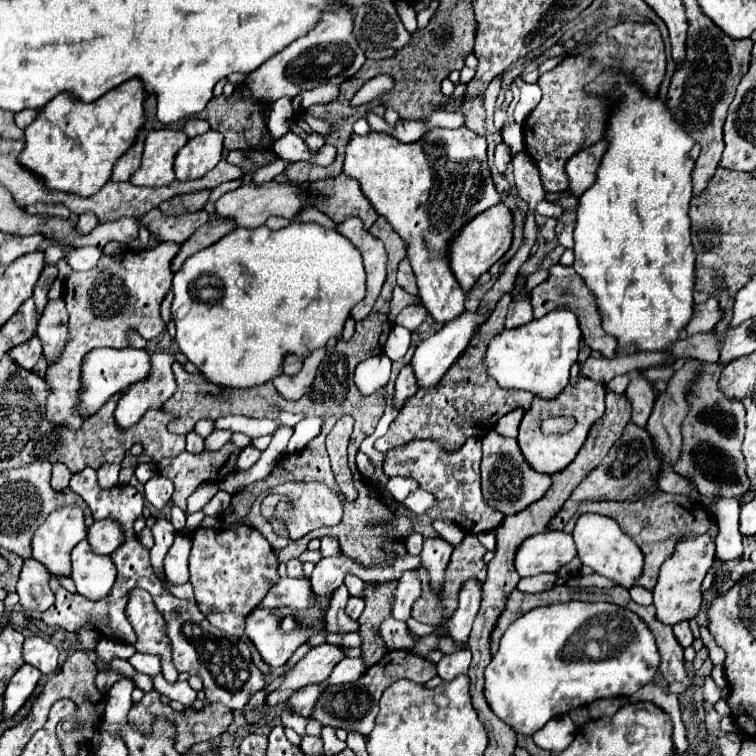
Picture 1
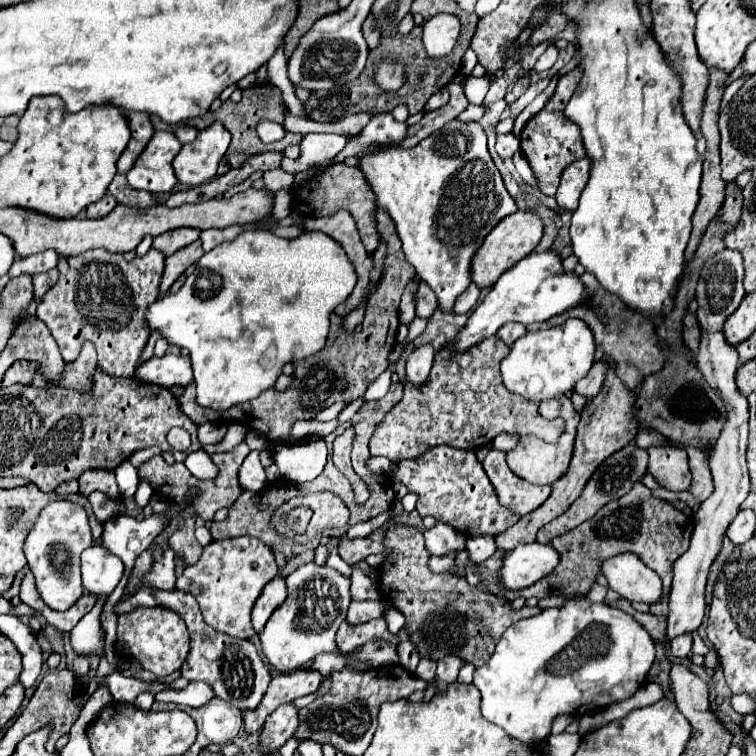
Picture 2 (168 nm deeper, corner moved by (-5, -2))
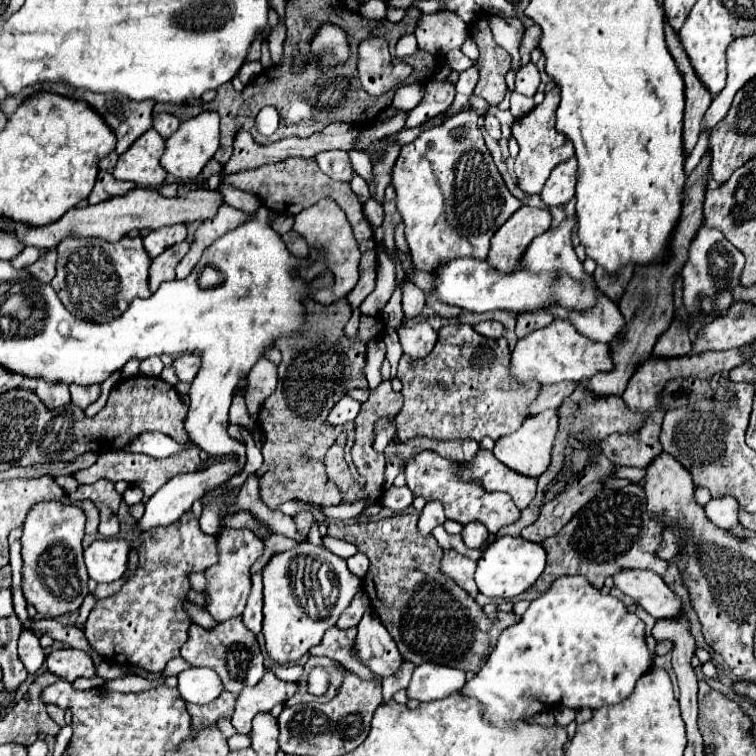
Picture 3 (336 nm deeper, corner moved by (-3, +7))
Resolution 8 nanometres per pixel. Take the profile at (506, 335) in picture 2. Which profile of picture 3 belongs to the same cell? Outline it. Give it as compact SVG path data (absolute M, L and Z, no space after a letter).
M481 321L475 325L475 329L485 335L485 337L491 337L491 339L499 339L503 337L503 323L499 321Z

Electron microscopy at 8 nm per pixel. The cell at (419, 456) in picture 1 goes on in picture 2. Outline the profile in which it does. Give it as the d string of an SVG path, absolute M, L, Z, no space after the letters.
M435 446L427 450L419 460L401 460L391 480L403 482L409 492L417 494L417 512L421 516L433 516L439 522L447 522L463 536L497 536L511 528L519 516L505 506L499 506L497 494L471 450L457 450L449 446Z

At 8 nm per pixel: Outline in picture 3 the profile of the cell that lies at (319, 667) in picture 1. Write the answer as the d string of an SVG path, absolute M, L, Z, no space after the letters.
M267 671L265 677L253 689L243 689L241 695L237 697L235 713L231 719L233 727L243 735L249 733L251 721L259 711L271 711L277 703L287 701L297 691L299 691L299 683L281 681L277 679L275 673Z

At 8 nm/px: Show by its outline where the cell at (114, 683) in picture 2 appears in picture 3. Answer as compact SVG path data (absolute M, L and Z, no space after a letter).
M55 649L47 657L47 669L67 681L77 677L97 677L93 659L79 649Z

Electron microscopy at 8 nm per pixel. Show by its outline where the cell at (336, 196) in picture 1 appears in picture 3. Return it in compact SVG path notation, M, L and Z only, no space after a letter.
M285 159L281 163L275 163L275 165L265 165L265 167L259 167L259 169L251 169L251 171L245 171L245 173L235 173L235 175L225 175L225 185L231 185L235 189L241 189L241 191L251 191L251 193L257 193L261 199L263 199L263 205L267 205L273 213L277 215L297 215L301 213L303 209L315 205L317 201L325 199L325 197L331 197L337 201L337 205L347 213L347 219L353 227L353 233L355 233L355 239L361 247L361 265L359 265L359 271L361 271L361 279L359 283L355 285L353 293L347 295L349 303L353 309L357 309L361 305L361 301L375 289L375 267L377 267L377 247L375 247L375 239L373 239L373 229L369 225L369 221L365 219L363 215L363 205L361 201L357 199L357 195L353 193L351 185L349 183L337 183L333 181L331 177L327 177L319 165L315 163L315 159Z

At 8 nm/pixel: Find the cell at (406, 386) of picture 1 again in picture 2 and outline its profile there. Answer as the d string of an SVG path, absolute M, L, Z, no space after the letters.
M421 344L417 346L409 356L407 356L407 378L413 384L423 384L429 376L429 370L433 366L433 356L435 356L435 348L431 344Z

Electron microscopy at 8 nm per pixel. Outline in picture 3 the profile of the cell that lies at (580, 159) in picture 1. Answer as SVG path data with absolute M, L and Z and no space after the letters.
M571 157L563 161L551 171L545 189L541 191L541 199L545 205L565 205L575 195L575 179L577 179L577 159Z

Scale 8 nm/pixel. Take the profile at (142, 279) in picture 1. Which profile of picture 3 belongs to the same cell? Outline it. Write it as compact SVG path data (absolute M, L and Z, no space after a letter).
M123 237L117 243L107 243L103 239L65 239L57 245L57 275L51 281L55 293L59 295L65 309L77 319L85 319L91 323L105 323L121 317L125 309L137 297L149 297L149 265L151 257L145 253L141 237Z

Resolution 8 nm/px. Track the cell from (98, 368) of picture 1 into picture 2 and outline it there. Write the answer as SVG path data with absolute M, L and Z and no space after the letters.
M165 354L163 358L151 358L135 370L135 378L141 382L151 382L163 388L171 388L175 384L187 386L193 382L193 368L187 356Z

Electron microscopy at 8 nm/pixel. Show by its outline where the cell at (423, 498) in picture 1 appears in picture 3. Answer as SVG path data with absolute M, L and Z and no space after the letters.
M393 485L393 487L385 489L381 501L383 501L383 505L391 507L393 511L401 511L401 509L405 509L405 507L411 505L411 491L409 491L407 485L405 485L405 487L395 487L395 485Z

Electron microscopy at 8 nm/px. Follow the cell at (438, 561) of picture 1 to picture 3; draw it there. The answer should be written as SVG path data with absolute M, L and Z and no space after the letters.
M429 501L419 517L419 533L423 537L431 535L431 531L437 527L437 525L443 525L445 523L445 513L443 513L443 505L439 501Z

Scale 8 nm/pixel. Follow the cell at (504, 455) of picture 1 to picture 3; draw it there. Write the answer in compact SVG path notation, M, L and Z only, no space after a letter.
M481 449L477 457L465 465L465 479L481 479L487 491L505 491L511 495L519 509L525 509L537 493L537 479L517 475L507 465L499 463L493 451Z

